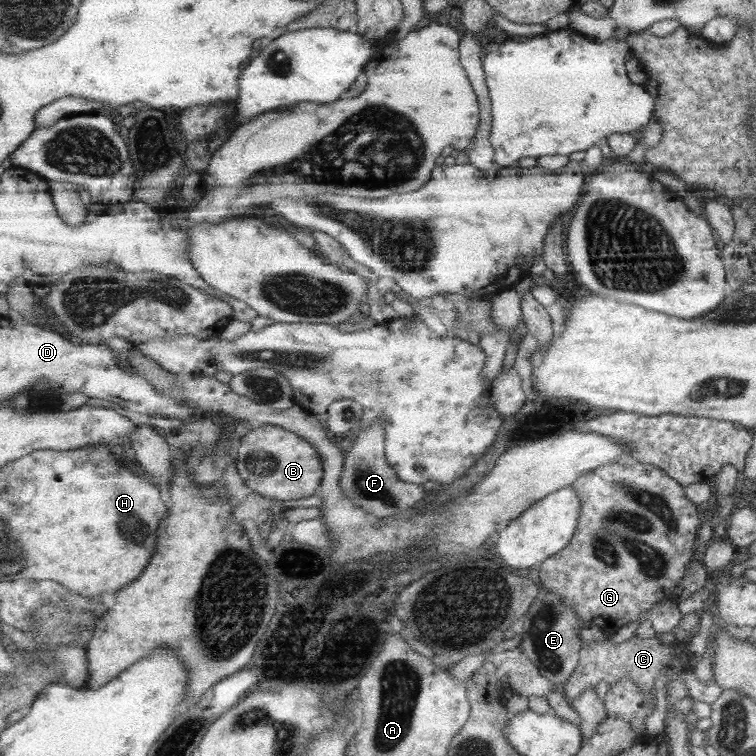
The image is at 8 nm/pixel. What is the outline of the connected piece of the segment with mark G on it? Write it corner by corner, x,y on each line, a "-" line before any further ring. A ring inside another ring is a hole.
628,458
622,462
608,463
602,466
597,466
594,470
581,474
571,484
571,487
576,491
576,494
581,500
577,527
572,535
567,547
564,547
559,553
548,557
546,561
542,561
540,566
539,581
544,586
545,591
552,592
558,595
562,601
574,605
578,617
582,622
591,622
592,626
597,626
605,630
608,636
612,635
615,630
622,626
627,626
631,623
642,623
646,619
646,613
652,609
652,606
660,603
664,598
674,598
674,589
680,585
682,577
686,574
686,569
689,567
689,562
695,558
696,546
704,540
704,537
699,533
701,521
698,517
698,510
691,500
688,500
685,495
685,490
681,484
678,484
673,478
670,478
661,468
657,466
638,462
636,459

